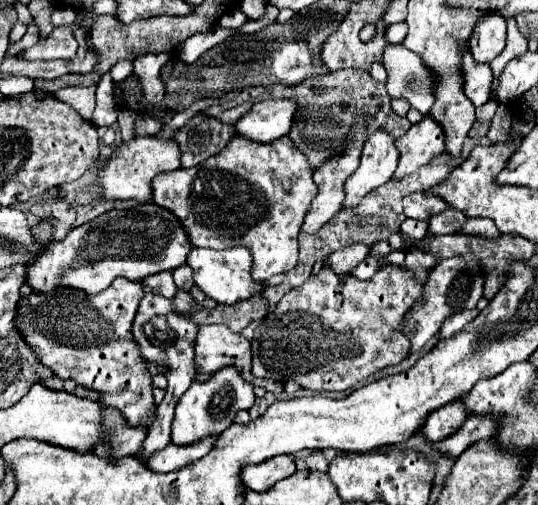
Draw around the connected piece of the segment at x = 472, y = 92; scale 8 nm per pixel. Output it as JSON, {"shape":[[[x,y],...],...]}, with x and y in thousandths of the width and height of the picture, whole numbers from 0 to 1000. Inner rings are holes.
{"shape":[[[870,83],[855,87],[855,107],[859,107],[859,123],[855,123],[855,143],[859,143],[859,162],[862,162],[862,186],[877,198],[881,210],[896,210],[911,198],[911,174],[914,174],[914,135],[911,127],[896,127],[885,123],[874,99]]]}

